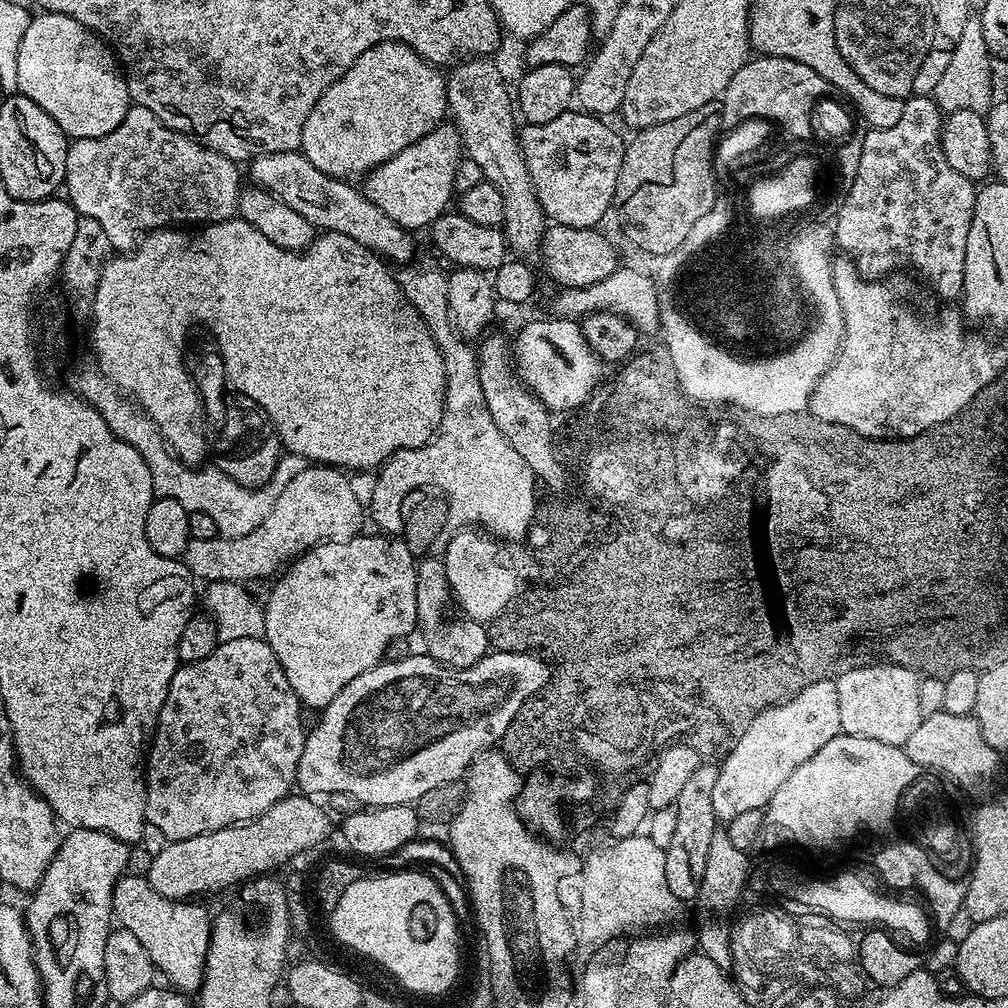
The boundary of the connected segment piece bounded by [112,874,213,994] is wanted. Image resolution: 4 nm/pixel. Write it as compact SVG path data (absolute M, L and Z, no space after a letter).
M125 874L120 877L119 882L114 886L112 895L112 914L118 921L119 927L130 930L142 946L146 946L146 954L150 954L150 962L157 973L160 972L169 980L175 991L181 994L199 993L200 984L204 981L204 963L208 953L208 937L212 934L213 917L200 902L185 902L184 900L171 900L156 892L154 886L143 875L132 876Z

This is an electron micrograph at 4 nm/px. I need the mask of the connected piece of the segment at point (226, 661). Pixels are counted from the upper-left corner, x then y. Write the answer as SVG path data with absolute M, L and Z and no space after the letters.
M234 638L217 643L216 649L202 662L190 662L181 664L176 669L174 678L170 682L170 690L166 694L166 702L162 706L160 716L156 719L156 731L151 733L150 747L146 752L146 810L144 819L149 825L152 824L165 837L165 841L185 840L194 838L198 834L213 832L219 828L231 828L234 824L243 824L249 820L260 816L274 802L278 802L283 796L289 795L296 784L296 771L298 770L298 758L302 758L304 749L304 737L306 735L306 724L300 717L302 705L300 699L290 690L290 682L286 682L286 674L274 654L270 650L267 640L263 638Z

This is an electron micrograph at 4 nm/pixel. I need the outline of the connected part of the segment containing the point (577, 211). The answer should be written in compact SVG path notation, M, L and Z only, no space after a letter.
M579 110L563 112L554 118L554 122L525 123L518 135L545 217L551 223L562 226L596 228L599 220L607 214L608 207L613 207L616 198L625 137L620 137L601 117L589 116Z

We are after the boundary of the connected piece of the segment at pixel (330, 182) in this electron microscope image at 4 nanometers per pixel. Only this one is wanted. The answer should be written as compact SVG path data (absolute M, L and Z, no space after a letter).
M298 150L294 152L275 152L270 155L261 153L249 163L248 168L250 168L250 176L253 179L251 181L257 187L265 188L274 193L276 197L286 203L286 206L290 206L306 222L310 222L313 229L346 234L360 245L365 245L373 252L379 254L383 259L389 260L391 263L396 262L394 264L406 264L412 260L410 258L412 251L416 248L416 244L412 241L411 236L413 235L407 229L382 214L382 210L378 206L374 206L372 202L366 199L357 187L355 189L350 185L353 183L318 170L302 152Z

